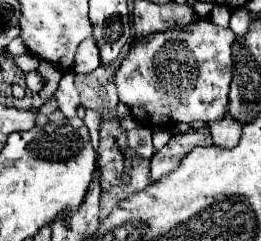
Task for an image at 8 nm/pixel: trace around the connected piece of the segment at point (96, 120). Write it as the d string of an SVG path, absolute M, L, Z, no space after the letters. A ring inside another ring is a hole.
M86 109L85 114L86 116L84 117L83 121L89 130L91 144L96 151L99 146L98 126L101 121L101 116L98 116L97 112L93 111L92 109Z

